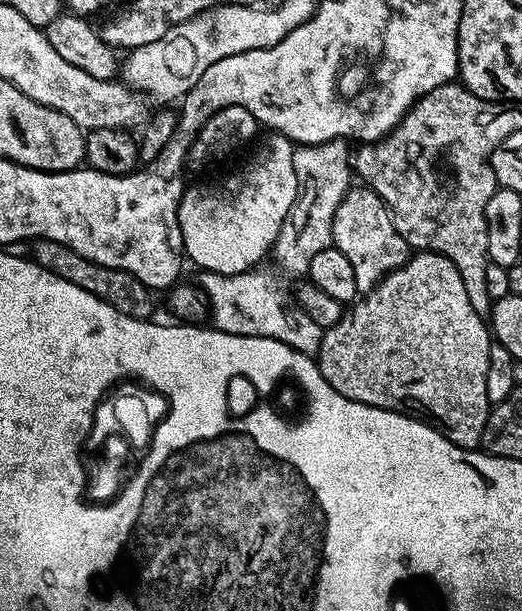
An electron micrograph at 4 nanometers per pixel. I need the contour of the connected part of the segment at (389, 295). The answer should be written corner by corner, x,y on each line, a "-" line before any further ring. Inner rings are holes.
418,251
399,269
388,274
371,293
355,300
343,312
339,322
323,332
316,360
330,386
336,391
340,391
340,395
344,395
356,403
364,403
372,407
387,409
393,413
405,413
407,417
415,417
416,420
432,426
440,435
447,437
453,445
459,445
461,449
477,450
481,446
484,427
488,423
492,408
488,399
488,351
491,344
491,330
488,328
487,322
472,307
471,300
468,299
468,294
464,289
464,280
460,277
456,266
443,254

